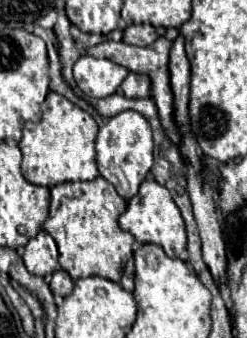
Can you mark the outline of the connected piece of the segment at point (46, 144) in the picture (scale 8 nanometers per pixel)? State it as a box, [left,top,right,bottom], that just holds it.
[19,92,99,186]

